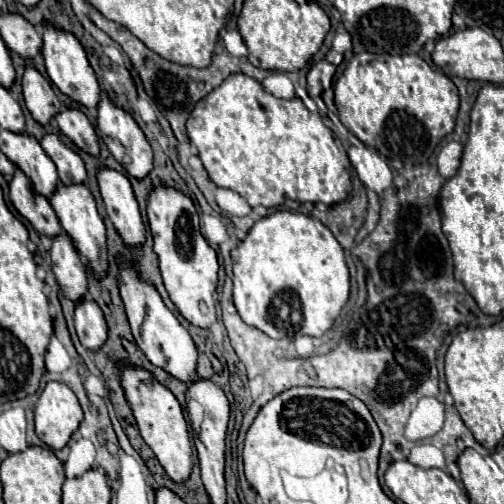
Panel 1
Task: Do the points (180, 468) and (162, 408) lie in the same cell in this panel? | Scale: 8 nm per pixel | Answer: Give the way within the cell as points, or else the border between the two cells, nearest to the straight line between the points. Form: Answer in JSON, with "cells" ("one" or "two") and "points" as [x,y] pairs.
{"cells":"one","points":[[165,437]]}

